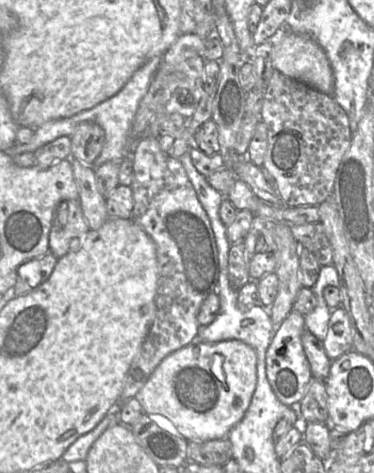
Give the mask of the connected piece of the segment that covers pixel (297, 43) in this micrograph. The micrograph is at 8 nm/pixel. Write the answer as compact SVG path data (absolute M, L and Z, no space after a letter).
M280 30L278 36L271 41L273 42L272 65L275 70L326 95L333 95L335 87L333 70L325 51L318 43L306 35L280 32Z

